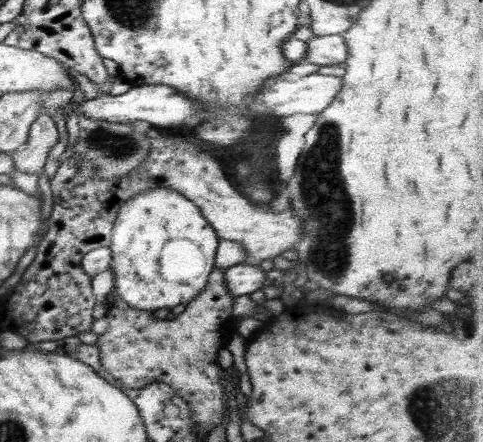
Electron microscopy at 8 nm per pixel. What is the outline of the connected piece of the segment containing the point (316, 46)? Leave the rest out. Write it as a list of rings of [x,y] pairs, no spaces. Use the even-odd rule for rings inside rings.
[[[341,34],[313,36],[305,43],[307,44],[307,50],[306,55],[304,55],[304,59],[302,59],[302,61],[298,61],[298,63],[290,63],[291,66],[294,66],[295,64],[315,64],[319,67],[333,65],[339,66],[340,63],[345,63],[348,59],[348,45]]]

